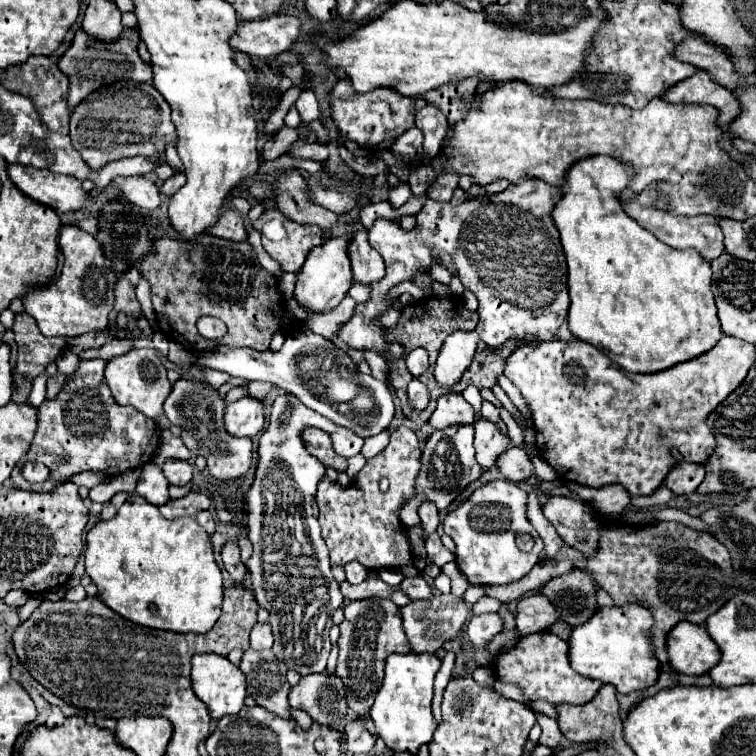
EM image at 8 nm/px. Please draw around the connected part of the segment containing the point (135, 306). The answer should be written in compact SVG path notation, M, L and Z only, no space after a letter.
M132 269L128 271L128 275L124 275L124 279L118 279L116 283L116 303L114 303L114 311L116 313L126 313L130 319L140 319L140 303L136 299L136 285L140 281L140 271Z

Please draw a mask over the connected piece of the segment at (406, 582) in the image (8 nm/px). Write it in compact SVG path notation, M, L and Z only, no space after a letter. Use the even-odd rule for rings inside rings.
M416 575L416 577L404 577L402 579L402 583L400 583L400 587L402 587L402 591L406 591L408 595L410 595L410 599L428 599L428 595L432 593L430 591L430 587L428 587L428 583L420 577L420 575Z

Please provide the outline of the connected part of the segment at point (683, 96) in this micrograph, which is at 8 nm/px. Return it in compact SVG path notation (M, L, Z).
M696 71L692 77L668 87L662 99L670 103L706 103L718 109L718 127L728 127L728 123L740 113L740 103L732 91L720 87L704 75L704 71Z

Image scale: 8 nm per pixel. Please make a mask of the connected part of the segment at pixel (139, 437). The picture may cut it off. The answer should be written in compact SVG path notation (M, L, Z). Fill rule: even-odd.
M104 359L80 361L62 391L38 407L38 429L22 461L44 463L50 469L50 477L44 483L28 483L20 473L20 465L16 465L10 481L18 489L52 491L56 481L68 481L82 471L102 471L112 477L142 467L152 459L160 441L158 425L134 407L122 407L112 399L112 393L104 383L104 367ZM58 457L68 457L68 461L56 463Z

